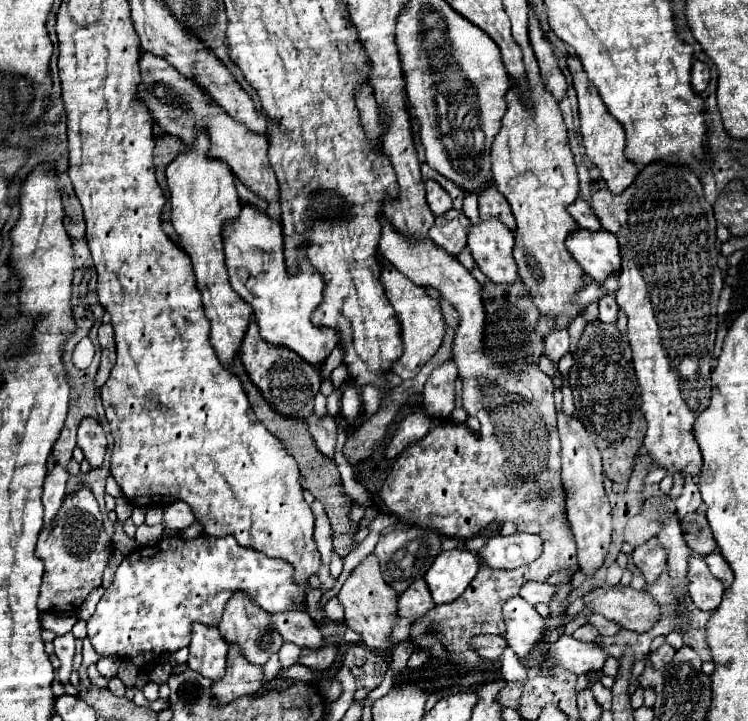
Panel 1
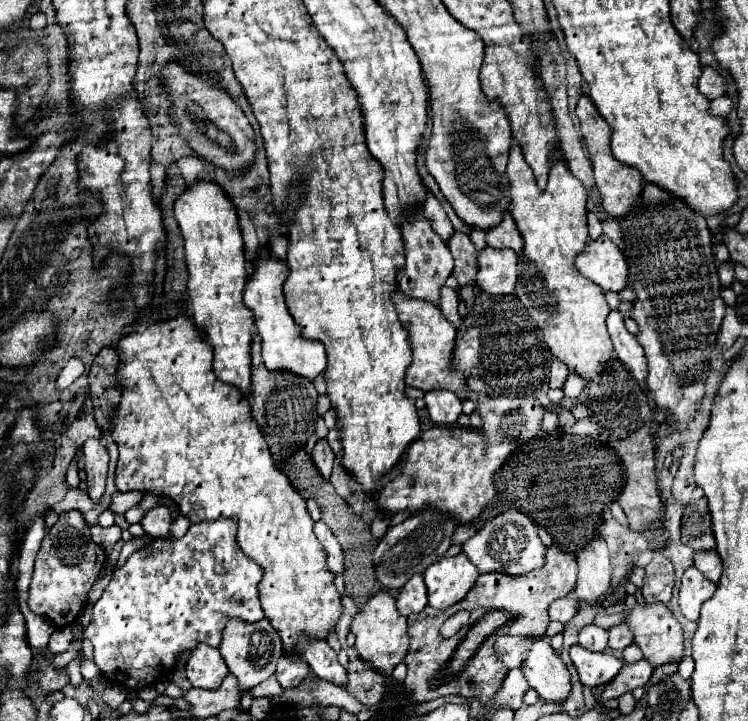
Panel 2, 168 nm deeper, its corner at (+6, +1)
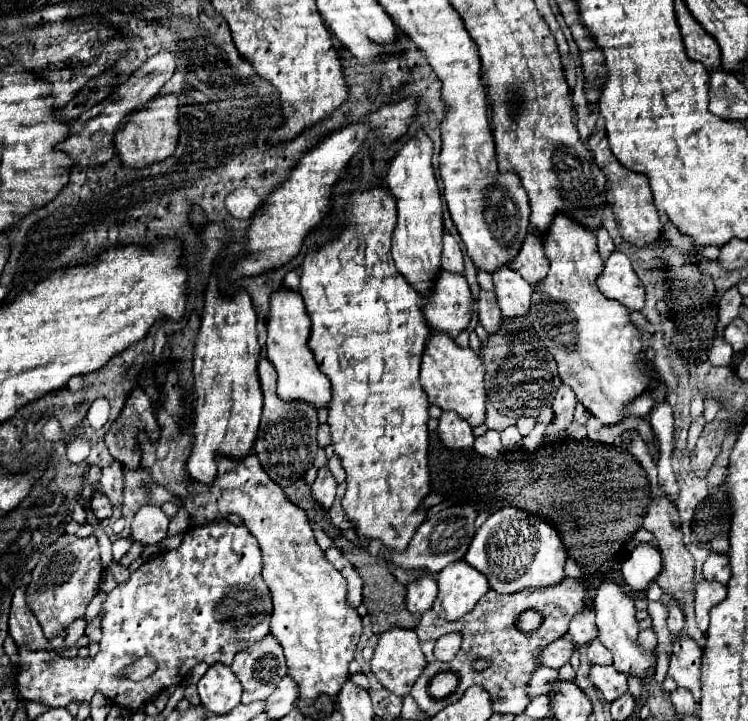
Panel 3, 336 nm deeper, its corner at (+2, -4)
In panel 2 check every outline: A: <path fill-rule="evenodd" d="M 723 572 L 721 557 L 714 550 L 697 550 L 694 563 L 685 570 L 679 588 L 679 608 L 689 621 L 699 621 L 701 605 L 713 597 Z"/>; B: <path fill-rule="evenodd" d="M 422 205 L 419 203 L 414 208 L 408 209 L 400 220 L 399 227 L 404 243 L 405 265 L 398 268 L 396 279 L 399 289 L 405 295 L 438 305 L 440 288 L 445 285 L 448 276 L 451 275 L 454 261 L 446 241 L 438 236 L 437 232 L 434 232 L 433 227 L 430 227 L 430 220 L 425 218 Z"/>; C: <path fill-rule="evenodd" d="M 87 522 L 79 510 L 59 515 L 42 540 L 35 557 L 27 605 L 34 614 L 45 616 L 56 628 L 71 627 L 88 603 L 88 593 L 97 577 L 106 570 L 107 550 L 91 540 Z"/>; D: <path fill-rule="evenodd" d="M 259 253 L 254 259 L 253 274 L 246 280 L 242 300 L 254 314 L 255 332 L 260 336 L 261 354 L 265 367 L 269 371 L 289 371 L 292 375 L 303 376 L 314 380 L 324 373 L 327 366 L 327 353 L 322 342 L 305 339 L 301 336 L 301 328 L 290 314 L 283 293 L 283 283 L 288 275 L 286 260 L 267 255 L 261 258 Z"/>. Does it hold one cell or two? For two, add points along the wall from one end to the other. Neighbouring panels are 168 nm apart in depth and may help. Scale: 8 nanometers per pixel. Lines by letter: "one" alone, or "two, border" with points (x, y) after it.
A: two, border (693, 563), (704, 574), (715, 585)
B: one
C: one
D: one

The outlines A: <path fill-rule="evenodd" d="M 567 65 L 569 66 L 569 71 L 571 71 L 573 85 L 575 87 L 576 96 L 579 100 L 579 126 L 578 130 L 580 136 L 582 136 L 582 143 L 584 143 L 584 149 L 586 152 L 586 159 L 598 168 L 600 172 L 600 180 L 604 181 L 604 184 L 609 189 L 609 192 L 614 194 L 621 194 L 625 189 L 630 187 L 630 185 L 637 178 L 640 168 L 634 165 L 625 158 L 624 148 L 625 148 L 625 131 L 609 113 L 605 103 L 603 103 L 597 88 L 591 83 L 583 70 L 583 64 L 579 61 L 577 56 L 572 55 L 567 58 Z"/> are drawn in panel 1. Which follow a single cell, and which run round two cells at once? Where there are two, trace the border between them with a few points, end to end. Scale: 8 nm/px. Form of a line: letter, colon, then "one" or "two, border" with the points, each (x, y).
A: one

